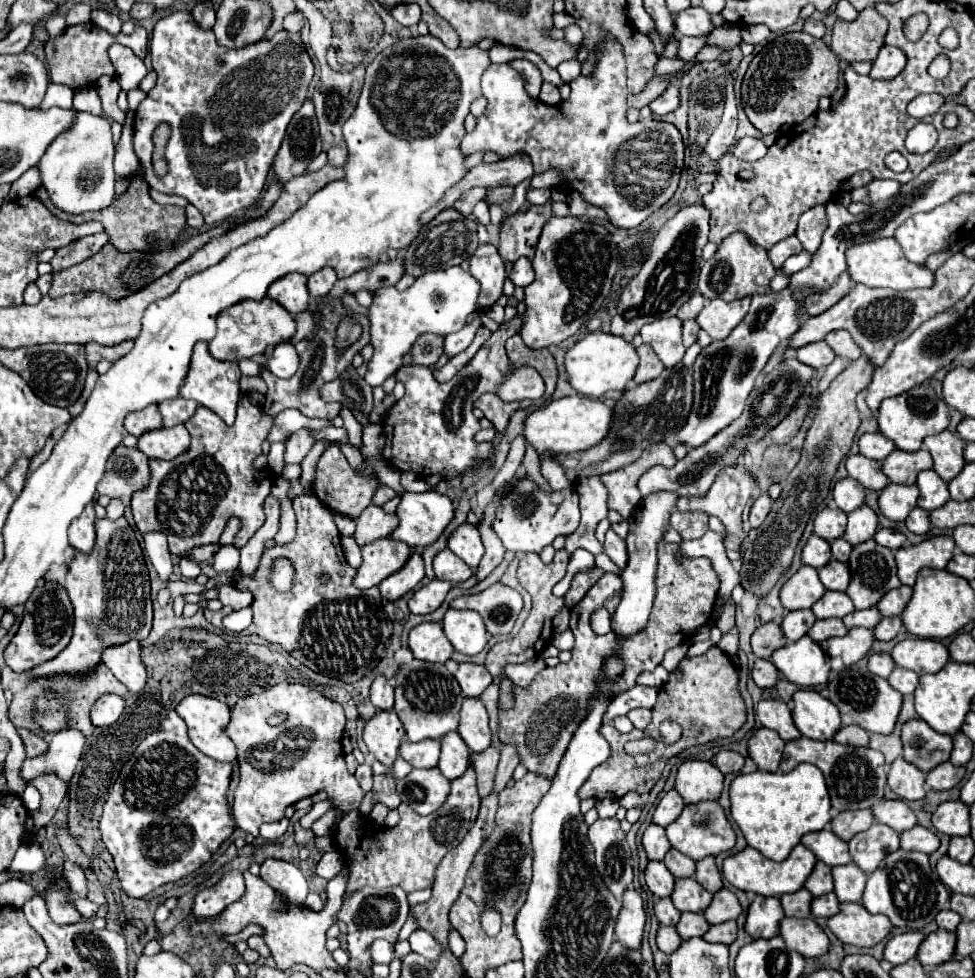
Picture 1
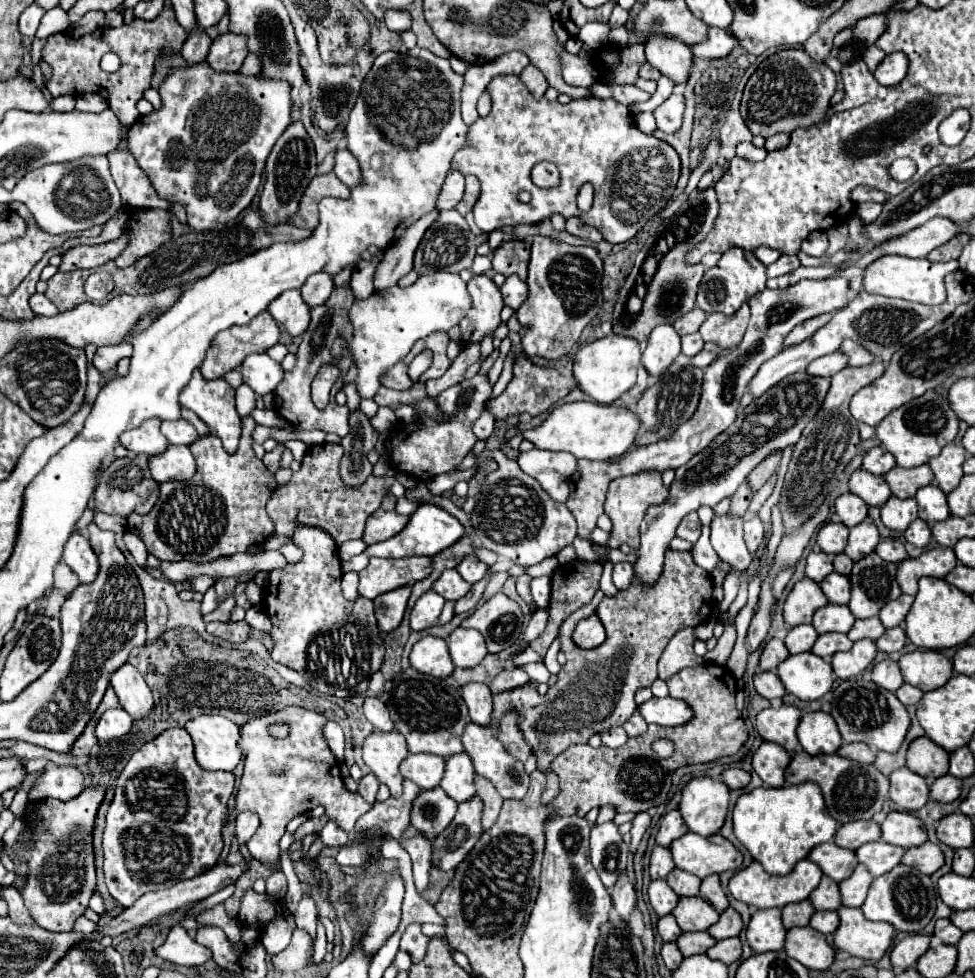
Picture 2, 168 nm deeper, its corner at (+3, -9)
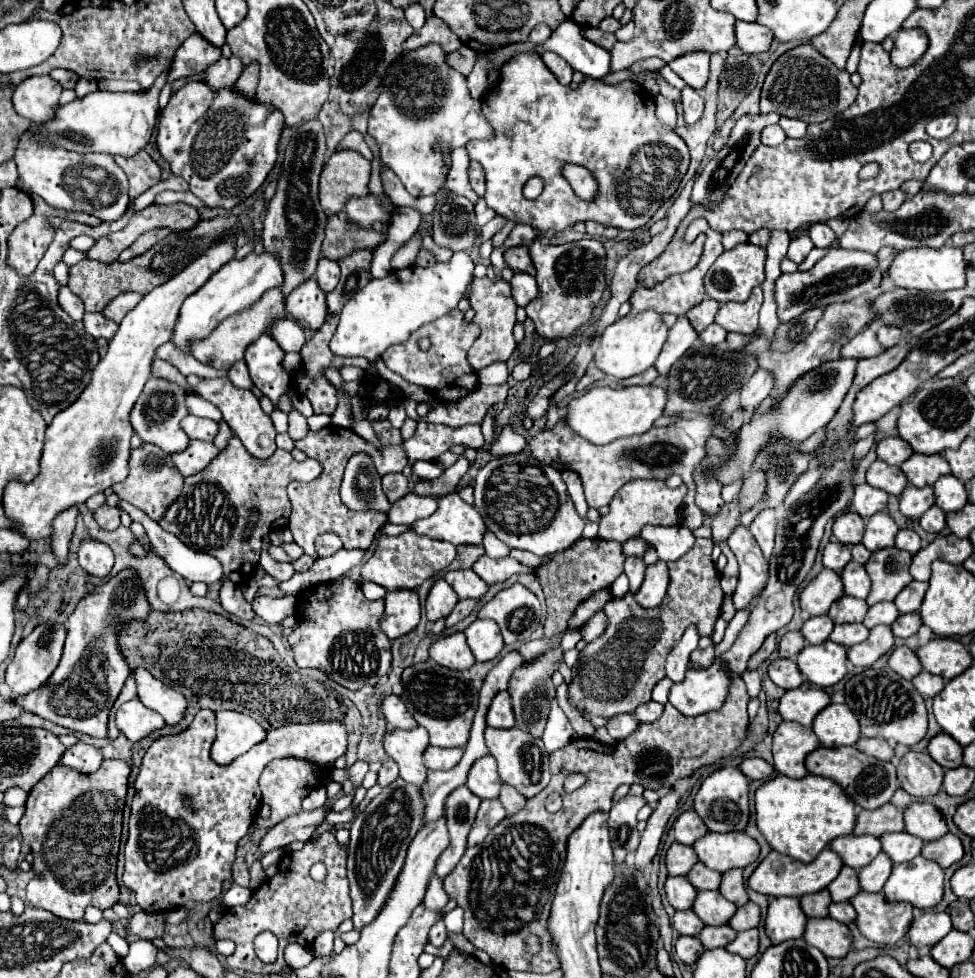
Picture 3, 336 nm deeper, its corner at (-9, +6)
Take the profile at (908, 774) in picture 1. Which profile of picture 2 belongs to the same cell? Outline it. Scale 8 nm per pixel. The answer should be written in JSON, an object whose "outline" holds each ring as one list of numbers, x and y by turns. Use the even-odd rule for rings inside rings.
{"outline":[[900,767,890,775,890,799,904,811,918,811,926,805,930,785,924,777]]}

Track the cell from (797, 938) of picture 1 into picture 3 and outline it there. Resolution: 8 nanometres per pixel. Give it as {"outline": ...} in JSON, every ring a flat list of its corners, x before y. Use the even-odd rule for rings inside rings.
{"outline":[[826,916,826,918,808,918,804,940,810,946,816,946,824,956,842,958,852,948,852,936,846,924]]}

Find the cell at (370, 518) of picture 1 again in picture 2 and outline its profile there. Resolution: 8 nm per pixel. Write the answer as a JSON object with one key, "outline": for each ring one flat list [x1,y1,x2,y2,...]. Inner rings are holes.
{"outline":[[378,509,374,515,370,515,362,539,364,539,368,545,386,541,386,539,398,535,398,533,406,527,406,523,408,523,408,517,396,513,394,509,392,509,392,511]]}

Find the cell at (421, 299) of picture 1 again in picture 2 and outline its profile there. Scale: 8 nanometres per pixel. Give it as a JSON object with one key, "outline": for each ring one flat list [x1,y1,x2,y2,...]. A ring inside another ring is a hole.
{"outline":[[440,271,438,275,422,275,410,287,390,287,386,291,374,291,368,299,356,301,350,311,352,323,352,341,344,337,334,339,332,343,332,359,340,361,346,353,352,355,352,363,358,367,356,389,362,399,370,399,376,395,380,387,380,377,392,365,396,365,402,357,406,357,412,345,434,331,448,331,458,325,462,315,470,309,470,295,466,291,466,283,458,273]]}

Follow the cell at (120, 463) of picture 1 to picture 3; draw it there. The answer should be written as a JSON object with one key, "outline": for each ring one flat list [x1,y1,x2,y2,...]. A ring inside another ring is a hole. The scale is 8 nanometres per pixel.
{"outline":[[142,444,140,448,134,448,130,452,128,466,130,466,128,478,124,482,112,486,114,494,120,500,126,500,126,502,134,504,136,508,144,510,152,520,160,520,162,512,168,508,168,504,172,504,172,500,176,500,180,496,184,476,178,474,178,470,174,468,170,454,164,452,162,448,158,448,156,444]]}

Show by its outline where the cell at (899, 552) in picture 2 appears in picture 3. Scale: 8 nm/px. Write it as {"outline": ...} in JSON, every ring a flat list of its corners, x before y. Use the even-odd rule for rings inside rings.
{"outline":[[900,530,896,534,896,548,902,548,910,554,916,554,922,546,920,546,920,536,914,532,914,530]]}

